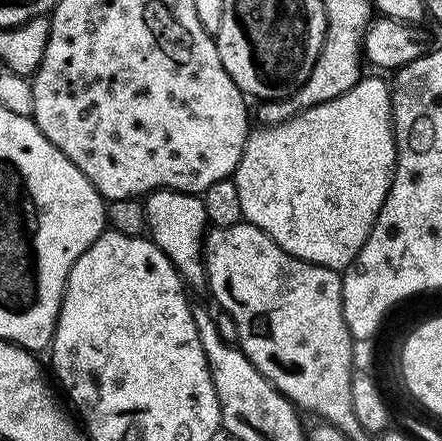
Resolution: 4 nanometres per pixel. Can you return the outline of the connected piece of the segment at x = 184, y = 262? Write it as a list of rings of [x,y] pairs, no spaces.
[[[157,190],[142,200],[151,241],[169,257],[175,272],[188,288],[207,287],[207,268],[203,261],[203,241],[208,228],[203,200],[198,195],[177,190]]]

